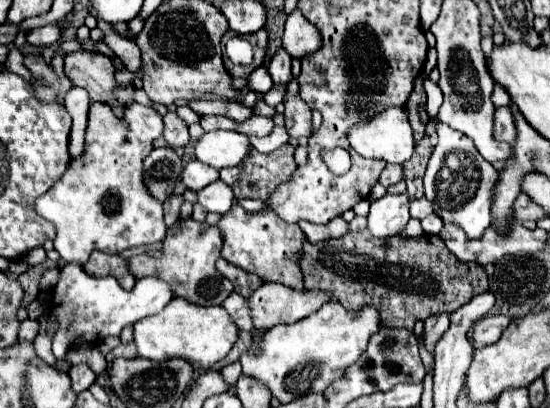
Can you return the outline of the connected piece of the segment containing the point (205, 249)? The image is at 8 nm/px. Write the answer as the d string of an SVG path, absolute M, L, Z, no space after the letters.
M179 219L173 227L167 229L167 237L163 241L163 257L155 259L149 255L135 255L129 259L131 273L135 277L159 277L167 281L175 297L183 297L197 305L221 305L233 291L233 285L227 277L223 277L215 269L215 261L221 257L223 237L221 231L209 223L199 223L193 219Z

